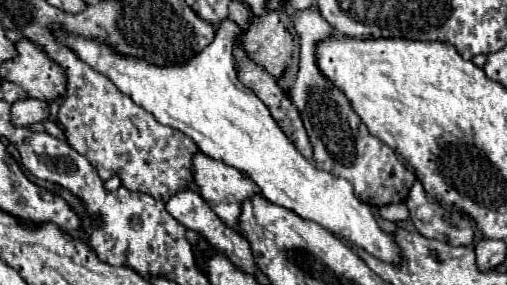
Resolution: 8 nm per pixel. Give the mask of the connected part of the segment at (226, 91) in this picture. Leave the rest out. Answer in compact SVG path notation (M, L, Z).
M230 18L220 20L216 38L208 48L182 66L166 68L152 66L146 60L132 56L120 56L108 44L98 44L80 36L60 32L58 40L70 46L88 66L106 74L124 94L132 96L132 100L148 110L160 124L184 132L206 156L222 160L224 164L252 178L260 186L264 198L272 204L284 206L330 232L342 234L354 246L364 248L384 262L400 262L400 250L394 238L376 224L370 206L354 196L352 184L310 164L286 138L264 102L238 80L232 48L242 38L242 32L244 30Z

